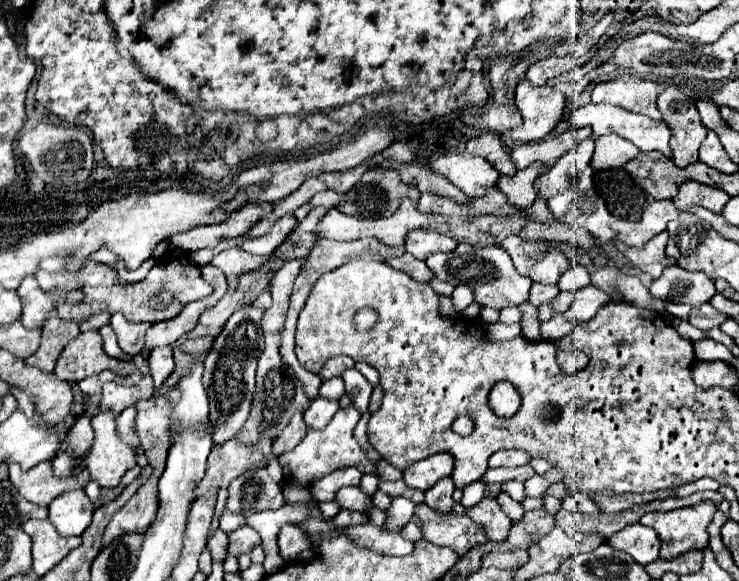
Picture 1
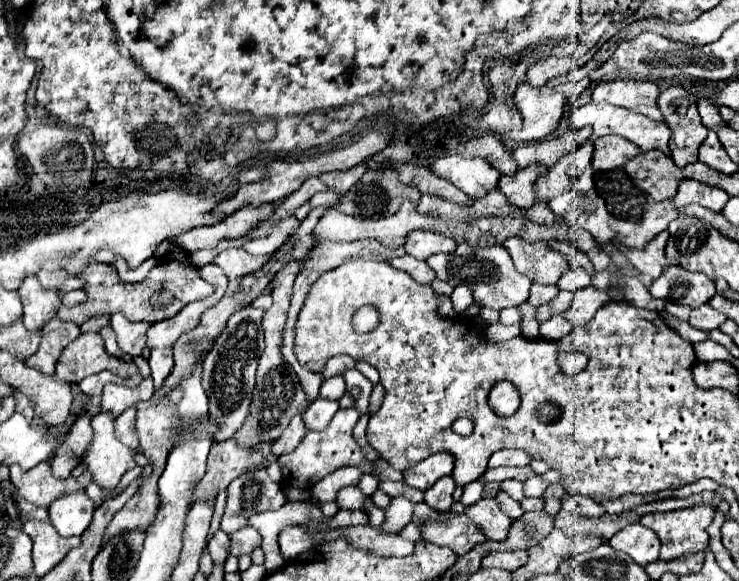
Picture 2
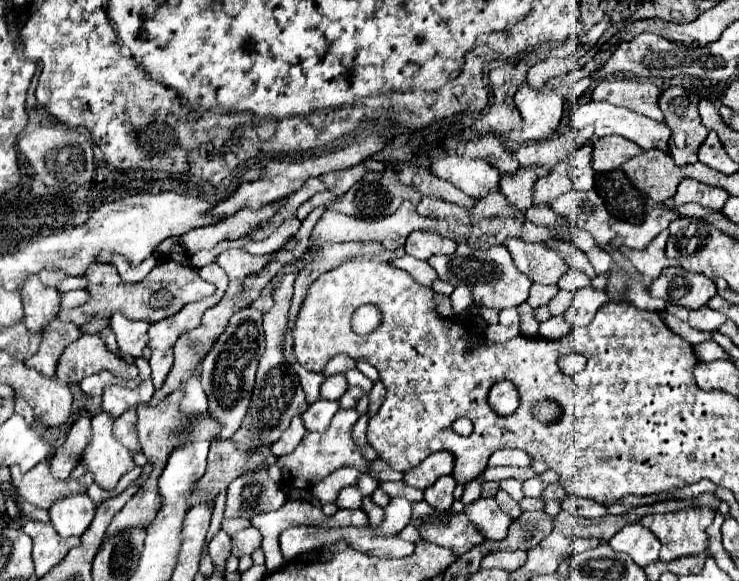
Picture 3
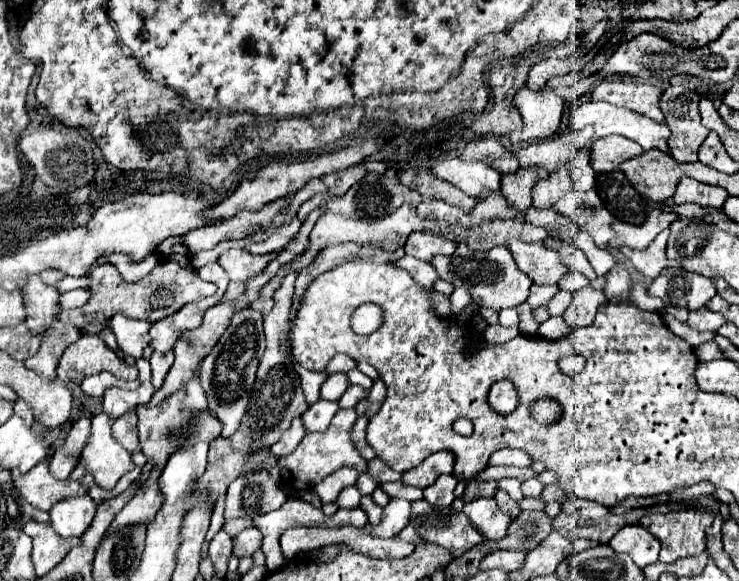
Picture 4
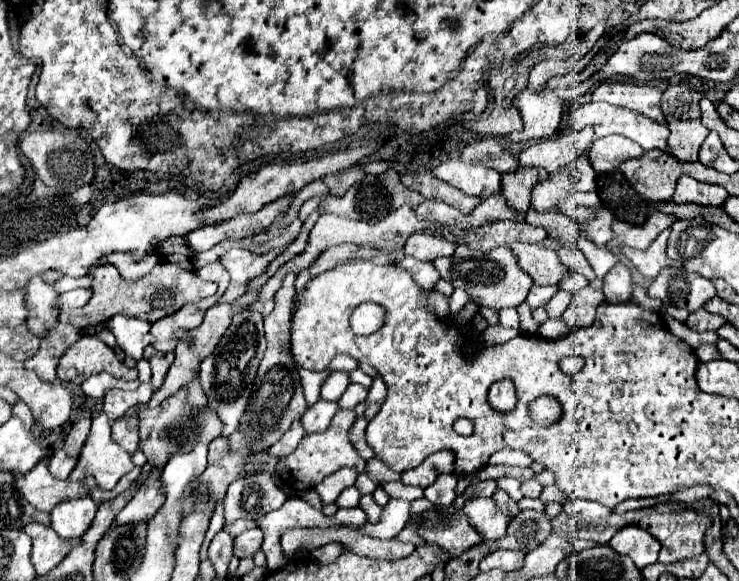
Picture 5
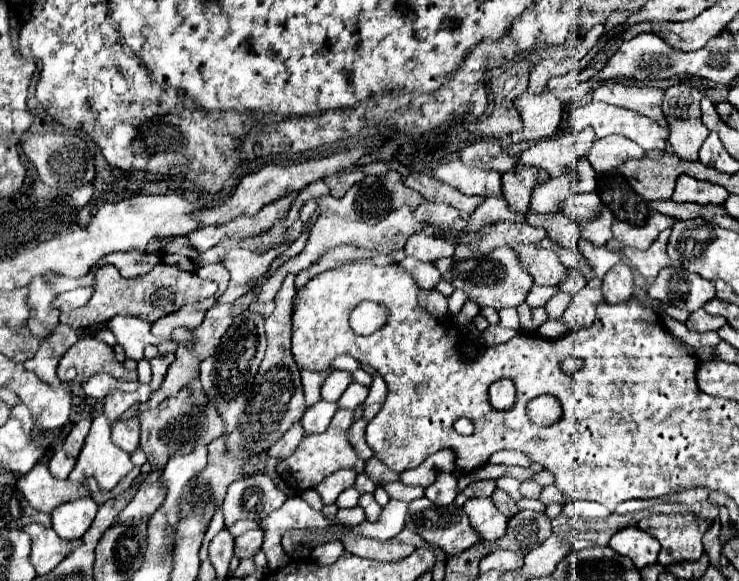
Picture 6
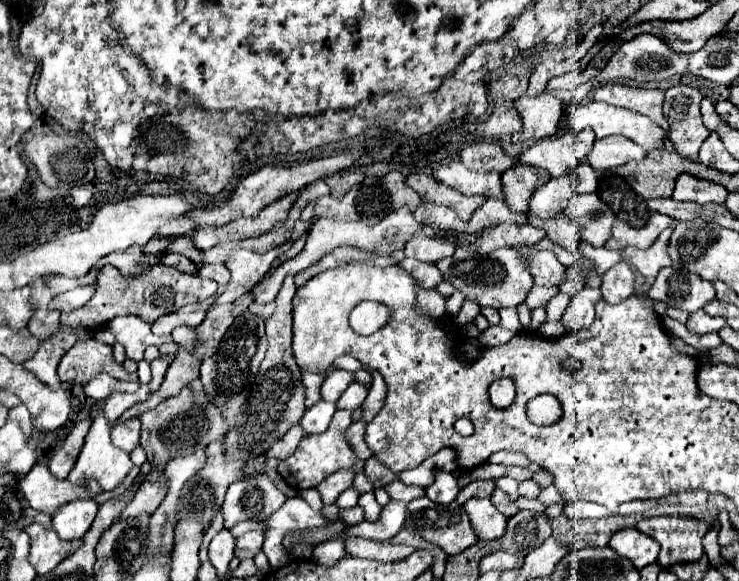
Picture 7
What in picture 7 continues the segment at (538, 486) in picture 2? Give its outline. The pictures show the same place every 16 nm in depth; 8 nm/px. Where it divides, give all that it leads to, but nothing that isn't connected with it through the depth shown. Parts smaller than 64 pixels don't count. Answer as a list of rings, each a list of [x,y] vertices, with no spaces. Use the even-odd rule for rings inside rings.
[[[526,480],[526,482],[522,482],[522,484],[520,484],[518,492],[520,492],[520,496],[526,496],[526,498],[536,498],[536,496],[540,494],[540,486],[538,486],[534,480]]]

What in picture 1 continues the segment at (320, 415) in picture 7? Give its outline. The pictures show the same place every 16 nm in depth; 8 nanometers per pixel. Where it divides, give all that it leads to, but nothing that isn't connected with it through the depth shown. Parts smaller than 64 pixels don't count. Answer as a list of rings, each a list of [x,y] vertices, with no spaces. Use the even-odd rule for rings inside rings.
[[[318,396],[316,400],[310,402],[308,410],[304,412],[304,422],[308,428],[324,428],[328,420],[332,420],[336,410],[338,410],[338,402]]]

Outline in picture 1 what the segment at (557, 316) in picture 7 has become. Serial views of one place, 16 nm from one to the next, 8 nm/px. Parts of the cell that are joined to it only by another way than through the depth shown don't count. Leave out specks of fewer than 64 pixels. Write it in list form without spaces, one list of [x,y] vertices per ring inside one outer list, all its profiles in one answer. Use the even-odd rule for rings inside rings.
[[[560,292],[554,300],[552,300],[552,310],[556,312],[556,314],[560,314],[560,312],[564,312],[570,304],[572,304],[572,292]]]

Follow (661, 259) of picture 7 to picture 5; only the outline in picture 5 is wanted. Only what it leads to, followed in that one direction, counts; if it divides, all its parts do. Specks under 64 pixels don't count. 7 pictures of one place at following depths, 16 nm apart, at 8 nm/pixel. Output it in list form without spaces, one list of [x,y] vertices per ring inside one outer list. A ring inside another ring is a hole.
[[[664,230],[652,242],[652,246],[648,250],[632,250],[632,248],[626,248],[624,254],[634,264],[634,268],[640,270],[646,278],[656,278],[658,276],[658,270],[662,266],[670,266],[670,258],[666,256],[668,236],[670,236],[670,230]]]

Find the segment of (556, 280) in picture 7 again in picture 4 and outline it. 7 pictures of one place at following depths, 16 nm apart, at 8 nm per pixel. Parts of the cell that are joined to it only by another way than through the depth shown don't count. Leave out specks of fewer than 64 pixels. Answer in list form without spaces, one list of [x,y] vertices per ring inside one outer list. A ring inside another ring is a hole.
[[[514,240],[508,246],[520,270],[524,270],[534,284],[558,284],[562,274],[568,272],[558,252],[546,248],[544,244],[526,244]]]

